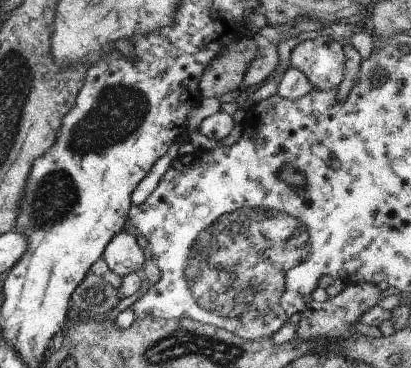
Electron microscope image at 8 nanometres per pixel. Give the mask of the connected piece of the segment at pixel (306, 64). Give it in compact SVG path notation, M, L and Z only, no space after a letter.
M316 36L313 39L303 40L291 50L289 54L290 66L305 74L312 90L331 90L331 88L336 88L339 82L343 80L343 63L346 58L343 57L341 48L339 42L329 37Z

